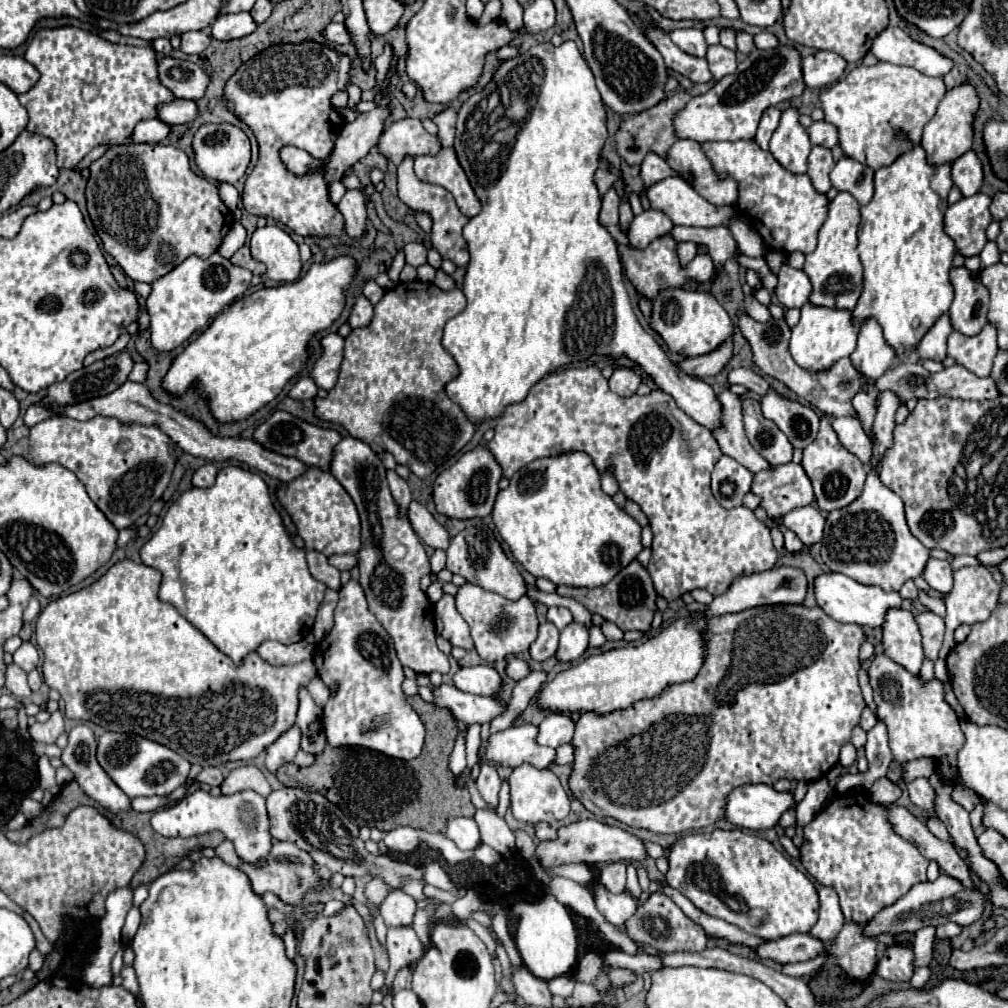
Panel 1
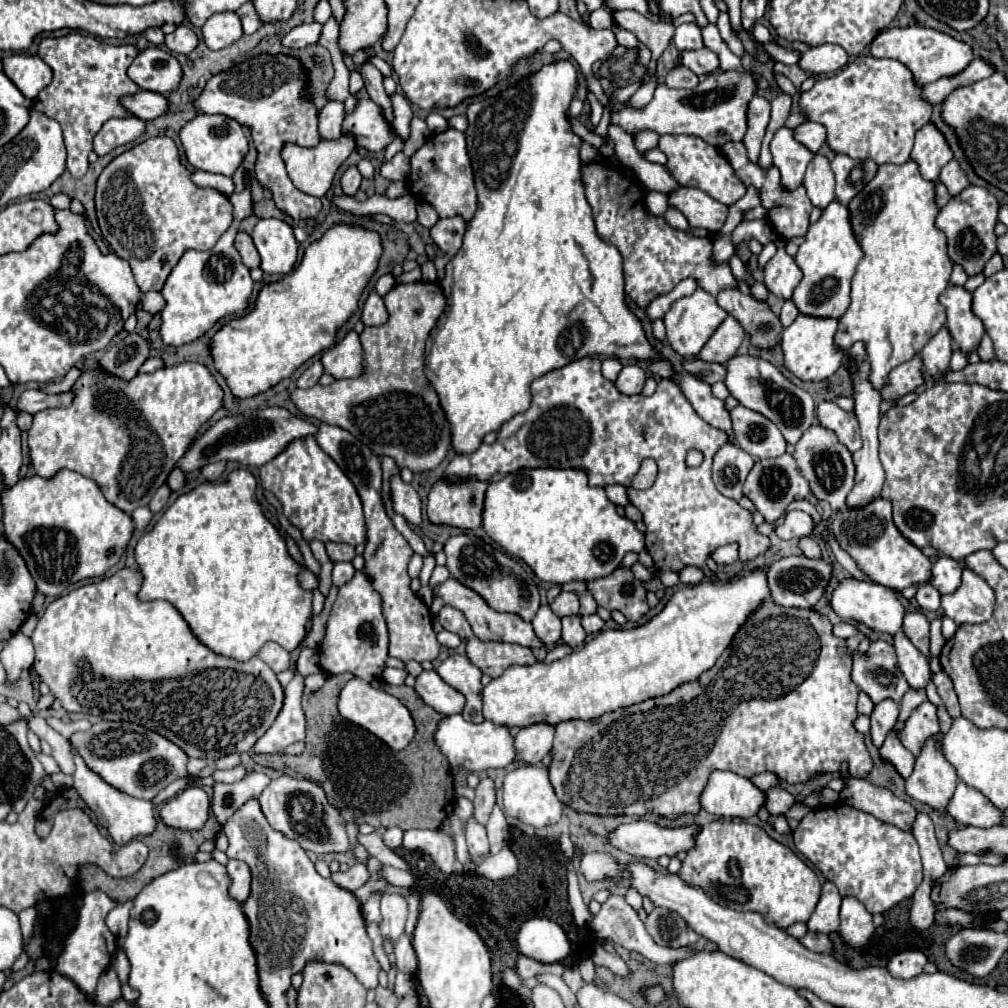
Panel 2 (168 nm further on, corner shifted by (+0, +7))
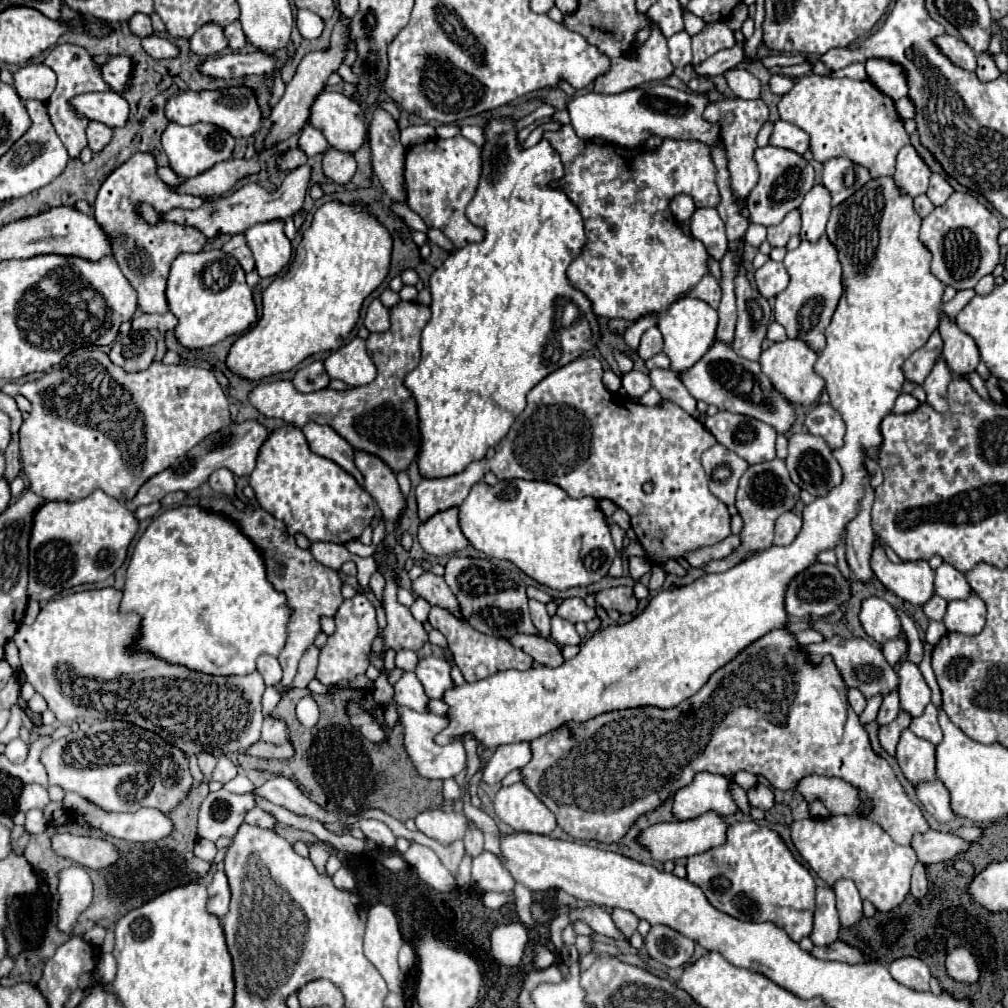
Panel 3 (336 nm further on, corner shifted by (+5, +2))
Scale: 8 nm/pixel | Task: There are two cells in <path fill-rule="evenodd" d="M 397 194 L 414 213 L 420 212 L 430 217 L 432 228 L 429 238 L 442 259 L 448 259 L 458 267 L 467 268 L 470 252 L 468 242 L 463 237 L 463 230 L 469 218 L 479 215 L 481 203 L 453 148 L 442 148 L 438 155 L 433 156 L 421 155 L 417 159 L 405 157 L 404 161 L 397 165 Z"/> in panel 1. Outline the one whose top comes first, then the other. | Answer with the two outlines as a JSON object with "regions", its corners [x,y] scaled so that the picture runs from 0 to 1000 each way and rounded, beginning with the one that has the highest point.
{"regions":[[[[438,147],[435,154],[418,154],[410,158],[410,165],[417,180],[438,184],[446,189],[459,213],[464,216],[475,213],[477,201],[464,180],[462,171],[458,169],[449,147]]],[[[405,155],[397,164],[394,164],[394,192],[397,198],[404,203],[404,206],[411,211],[417,210],[427,215],[429,226],[426,236],[429,244],[435,248],[438,257],[444,257],[454,265],[463,266],[466,259],[466,250],[464,250],[464,240],[459,235],[459,228],[465,220],[465,216],[456,210],[448,191],[438,184],[417,180],[411,171],[410,158]]]]}

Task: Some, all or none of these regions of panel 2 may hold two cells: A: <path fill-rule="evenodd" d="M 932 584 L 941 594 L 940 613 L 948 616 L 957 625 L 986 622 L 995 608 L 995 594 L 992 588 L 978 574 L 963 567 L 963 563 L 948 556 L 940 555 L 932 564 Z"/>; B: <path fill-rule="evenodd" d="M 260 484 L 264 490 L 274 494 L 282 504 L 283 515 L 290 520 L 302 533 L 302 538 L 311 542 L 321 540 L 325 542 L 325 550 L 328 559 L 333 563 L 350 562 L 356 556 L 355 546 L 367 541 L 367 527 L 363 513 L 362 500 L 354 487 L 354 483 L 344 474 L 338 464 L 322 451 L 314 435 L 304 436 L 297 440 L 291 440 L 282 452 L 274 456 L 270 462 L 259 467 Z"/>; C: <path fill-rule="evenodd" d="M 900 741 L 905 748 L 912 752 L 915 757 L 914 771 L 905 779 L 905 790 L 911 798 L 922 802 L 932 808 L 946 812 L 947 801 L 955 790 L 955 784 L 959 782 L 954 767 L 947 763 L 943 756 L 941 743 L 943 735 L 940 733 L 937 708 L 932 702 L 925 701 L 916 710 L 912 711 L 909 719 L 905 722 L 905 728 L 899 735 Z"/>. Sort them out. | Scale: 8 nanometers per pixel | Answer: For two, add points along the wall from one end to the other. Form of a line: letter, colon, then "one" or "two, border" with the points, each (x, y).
A: two, border (963, 567), (959, 586), (950, 593), (941, 595)
B: two, border (325, 542), (344, 542), (354, 547)
C: two, border (939, 733), (930, 735), (922, 743), (915, 756)

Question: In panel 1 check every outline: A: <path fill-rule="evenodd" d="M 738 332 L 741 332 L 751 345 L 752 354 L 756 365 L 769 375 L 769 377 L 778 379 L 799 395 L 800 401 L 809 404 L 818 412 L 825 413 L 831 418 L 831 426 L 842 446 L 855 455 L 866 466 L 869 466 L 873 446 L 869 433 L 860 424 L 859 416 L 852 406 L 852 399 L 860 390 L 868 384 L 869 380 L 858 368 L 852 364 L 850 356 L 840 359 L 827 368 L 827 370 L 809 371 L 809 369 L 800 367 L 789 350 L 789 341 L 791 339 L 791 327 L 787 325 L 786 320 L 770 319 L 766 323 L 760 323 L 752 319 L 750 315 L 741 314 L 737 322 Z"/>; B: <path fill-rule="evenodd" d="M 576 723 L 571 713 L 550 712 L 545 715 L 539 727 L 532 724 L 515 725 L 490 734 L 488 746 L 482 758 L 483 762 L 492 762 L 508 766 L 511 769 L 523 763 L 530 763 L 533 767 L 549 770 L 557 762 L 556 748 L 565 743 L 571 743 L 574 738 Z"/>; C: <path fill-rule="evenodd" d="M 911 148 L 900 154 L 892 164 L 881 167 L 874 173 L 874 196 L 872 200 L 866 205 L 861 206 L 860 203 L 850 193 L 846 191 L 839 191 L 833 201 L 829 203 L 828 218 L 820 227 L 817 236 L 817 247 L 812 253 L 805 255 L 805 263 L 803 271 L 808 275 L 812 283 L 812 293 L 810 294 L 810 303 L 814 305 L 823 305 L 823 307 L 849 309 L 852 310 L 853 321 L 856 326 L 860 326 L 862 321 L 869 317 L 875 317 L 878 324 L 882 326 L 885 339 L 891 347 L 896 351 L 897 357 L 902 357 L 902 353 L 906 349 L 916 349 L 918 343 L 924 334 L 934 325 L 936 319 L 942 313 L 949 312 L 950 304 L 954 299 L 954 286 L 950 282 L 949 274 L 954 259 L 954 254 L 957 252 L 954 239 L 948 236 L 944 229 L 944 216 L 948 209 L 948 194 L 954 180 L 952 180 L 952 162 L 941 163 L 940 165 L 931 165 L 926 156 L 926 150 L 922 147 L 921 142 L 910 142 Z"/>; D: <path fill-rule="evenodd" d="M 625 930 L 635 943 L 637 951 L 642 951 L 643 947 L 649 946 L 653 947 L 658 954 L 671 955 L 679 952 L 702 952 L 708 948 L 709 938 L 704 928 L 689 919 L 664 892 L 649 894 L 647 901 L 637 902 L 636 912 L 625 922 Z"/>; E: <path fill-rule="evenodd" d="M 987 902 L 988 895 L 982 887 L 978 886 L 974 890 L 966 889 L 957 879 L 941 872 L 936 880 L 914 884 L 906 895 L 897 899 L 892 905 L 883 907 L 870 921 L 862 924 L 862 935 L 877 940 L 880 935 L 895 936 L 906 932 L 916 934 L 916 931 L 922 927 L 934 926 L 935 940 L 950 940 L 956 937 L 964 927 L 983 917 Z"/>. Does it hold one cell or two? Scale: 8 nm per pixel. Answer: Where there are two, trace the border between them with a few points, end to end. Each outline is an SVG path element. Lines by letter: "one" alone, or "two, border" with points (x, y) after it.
A: two, border (858, 418), (838, 416), (831, 420)
B: two, border (539, 727), (536, 739), (542, 744), (555, 748)
C: two, border (861, 206), (856, 247), (863, 269), (863, 288), (852, 310)
D: one
E: two, border (963, 927), (951, 921), (943, 922), (936, 928)

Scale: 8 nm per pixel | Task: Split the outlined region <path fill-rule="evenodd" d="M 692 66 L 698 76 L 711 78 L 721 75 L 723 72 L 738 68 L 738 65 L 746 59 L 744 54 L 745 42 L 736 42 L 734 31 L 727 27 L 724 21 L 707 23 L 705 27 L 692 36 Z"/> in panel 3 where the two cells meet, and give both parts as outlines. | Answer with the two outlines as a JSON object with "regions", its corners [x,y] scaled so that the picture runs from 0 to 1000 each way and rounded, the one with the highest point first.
{"regions":[[[[718,21],[701,23],[699,27],[687,36],[687,63],[692,64],[705,55],[717,49],[726,49],[730,45],[728,31]]],[[[730,42],[726,49],[711,51],[692,64],[687,63],[689,72],[695,76],[705,77],[723,68],[732,67],[732,64],[740,59],[737,51],[738,44],[739,42]]]]}

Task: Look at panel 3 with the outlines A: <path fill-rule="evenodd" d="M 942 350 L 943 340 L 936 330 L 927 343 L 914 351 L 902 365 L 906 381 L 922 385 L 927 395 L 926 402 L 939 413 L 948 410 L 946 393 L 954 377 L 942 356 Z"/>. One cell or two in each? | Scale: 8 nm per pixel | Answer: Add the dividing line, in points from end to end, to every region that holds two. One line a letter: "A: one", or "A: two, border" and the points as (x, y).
A: two, border (941, 356), (933, 363), (924, 378), (922, 386)

